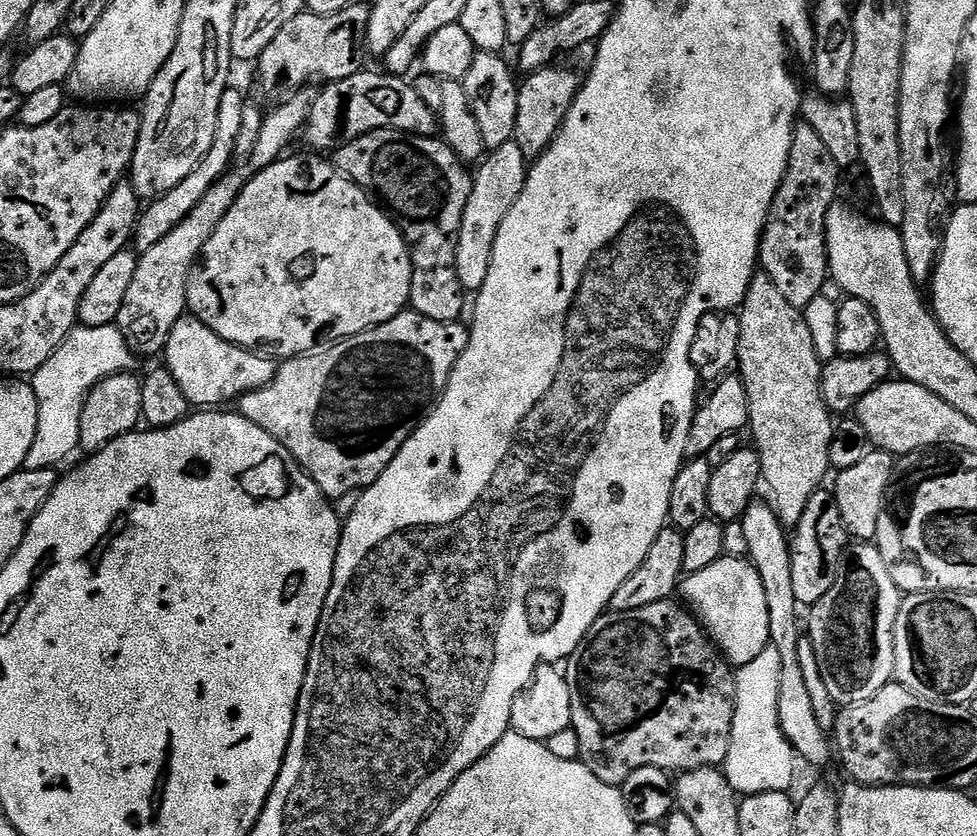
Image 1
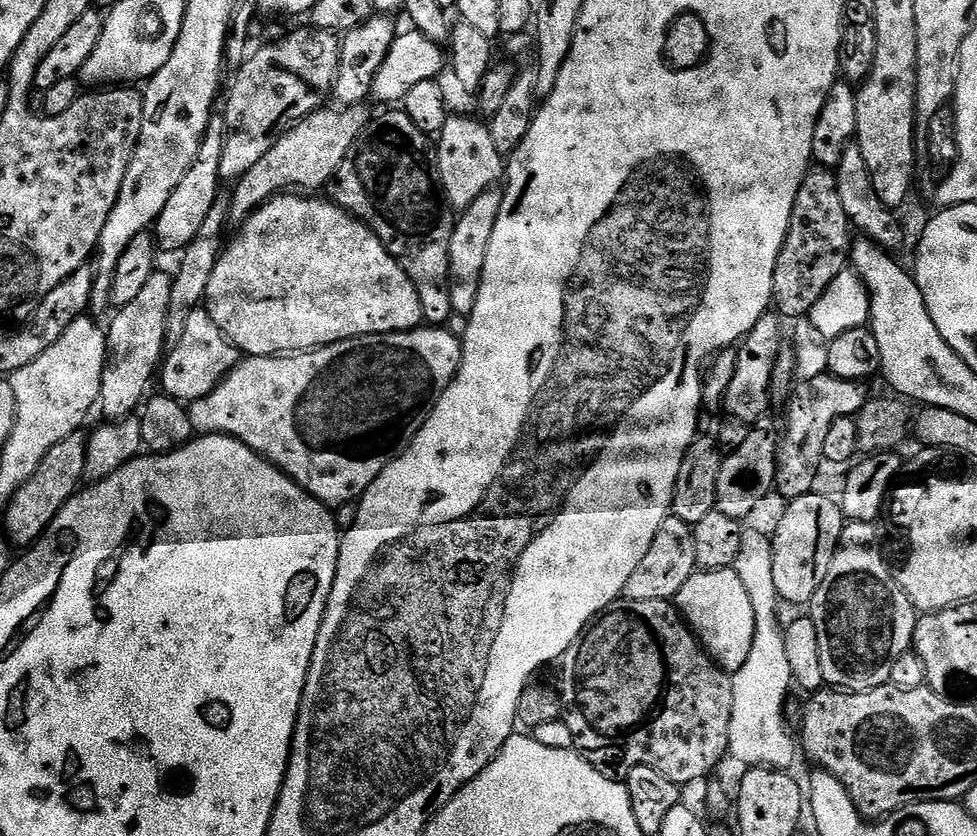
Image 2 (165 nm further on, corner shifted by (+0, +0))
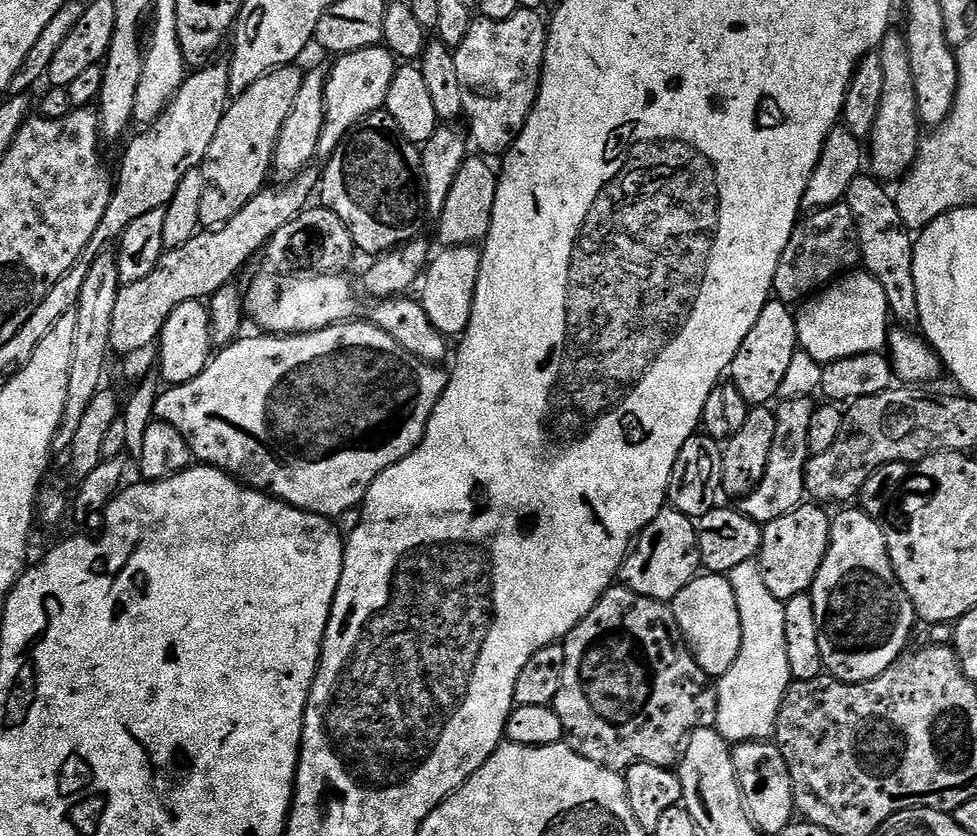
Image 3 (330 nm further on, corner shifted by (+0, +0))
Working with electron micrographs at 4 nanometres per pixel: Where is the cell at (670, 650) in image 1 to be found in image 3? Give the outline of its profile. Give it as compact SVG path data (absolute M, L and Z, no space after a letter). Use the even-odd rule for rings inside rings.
M613 586L562 643L566 666L562 690L558 690L554 707L562 718L568 747L582 758L618 773L632 764L672 768L679 761L688 737L697 728L715 725L716 684L713 677L698 666L665 601L646 598L623 586Z

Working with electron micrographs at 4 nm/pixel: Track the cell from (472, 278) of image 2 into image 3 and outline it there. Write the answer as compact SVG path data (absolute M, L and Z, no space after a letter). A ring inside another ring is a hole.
M476 246L466 248L441 247L439 251L437 256L435 253L431 257L430 263L423 273L418 299L422 310L426 310L426 318L430 318L430 322L440 332L441 336L460 338L463 337L470 322L470 314L474 306L474 294L478 286L482 252Z

